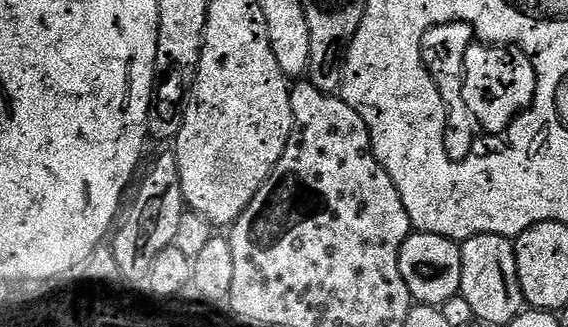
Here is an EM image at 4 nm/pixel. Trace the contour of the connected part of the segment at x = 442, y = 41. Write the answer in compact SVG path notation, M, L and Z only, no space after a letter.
M451 22L451 24L441 24L431 28L431 30L427 30L425 35L423 35L421 43L422 61L425 63L426 69L430 72L431 78L437 84L442 101L446 103L448 113L446 143L448 150L459 157L464 156L467 151L465 150L467 143L466 133L473 137L476 134L478 135L480 130L475 116L466 109L462 95L464 59L474 39L472 26L463 22Z

